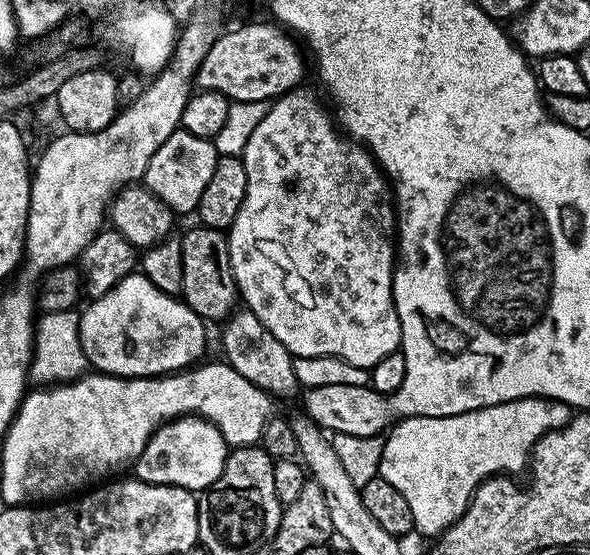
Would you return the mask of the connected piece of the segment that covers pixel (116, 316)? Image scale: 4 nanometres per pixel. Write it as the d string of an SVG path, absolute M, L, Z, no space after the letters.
M142 274L122 278L110 291L95 297L91 303L88 309L80 312L80 341L89 365L97 373L109 376L163 376L187 369L201 359L205 321L197 312L190 310L183 299L167 296Z

